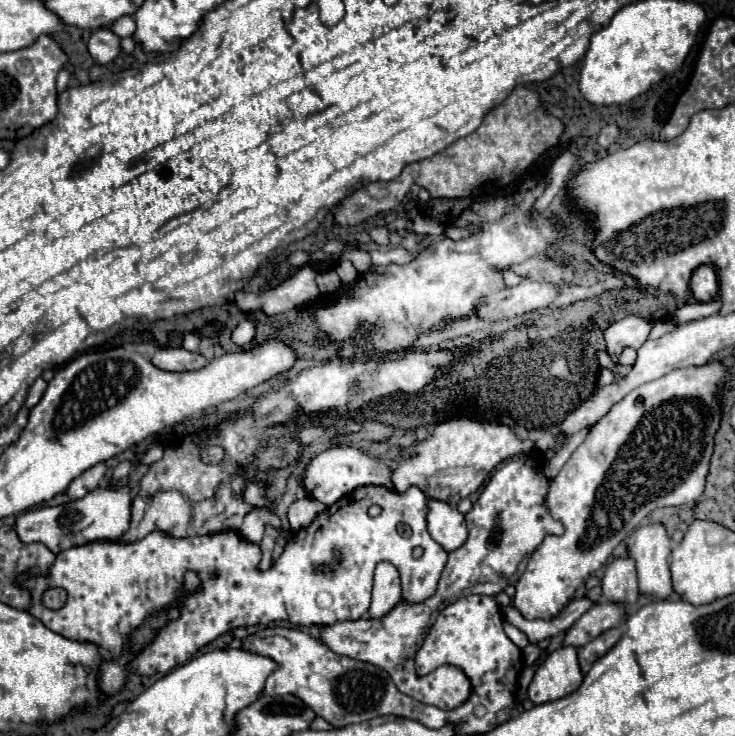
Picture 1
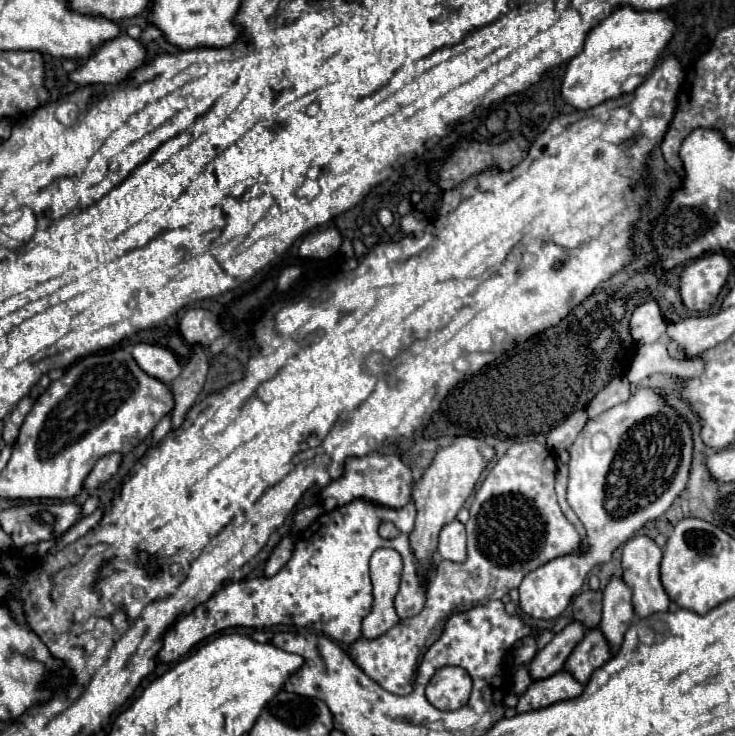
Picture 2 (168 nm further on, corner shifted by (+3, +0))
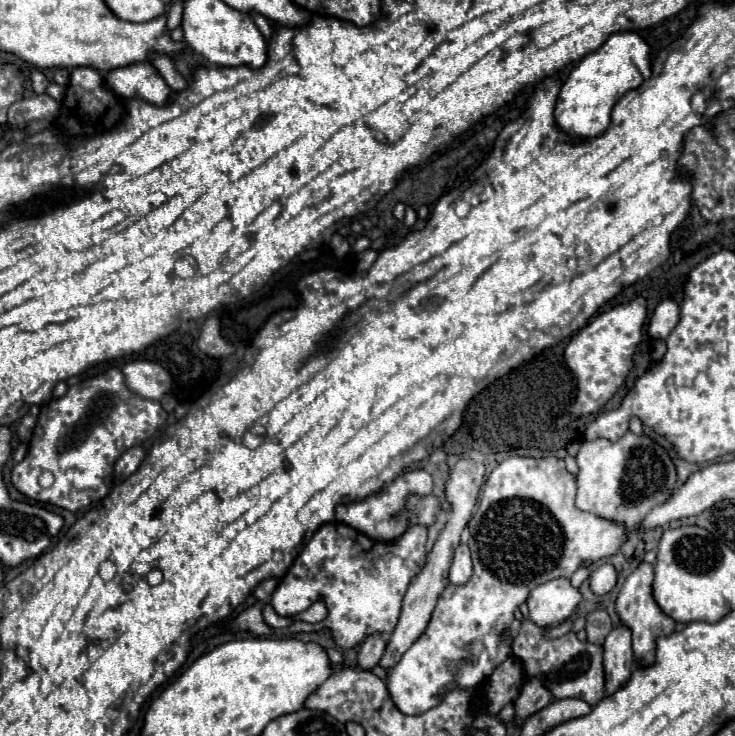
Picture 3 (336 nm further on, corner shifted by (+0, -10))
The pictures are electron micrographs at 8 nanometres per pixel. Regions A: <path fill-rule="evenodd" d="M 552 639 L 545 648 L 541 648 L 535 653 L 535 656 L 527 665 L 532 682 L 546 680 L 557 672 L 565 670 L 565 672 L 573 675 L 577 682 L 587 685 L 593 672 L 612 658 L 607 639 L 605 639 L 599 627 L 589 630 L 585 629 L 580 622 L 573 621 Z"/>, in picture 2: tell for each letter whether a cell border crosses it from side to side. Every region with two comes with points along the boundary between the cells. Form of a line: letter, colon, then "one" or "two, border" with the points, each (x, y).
A: two, border (586, 629), (581, 639), (564, 660), (563, 669)

